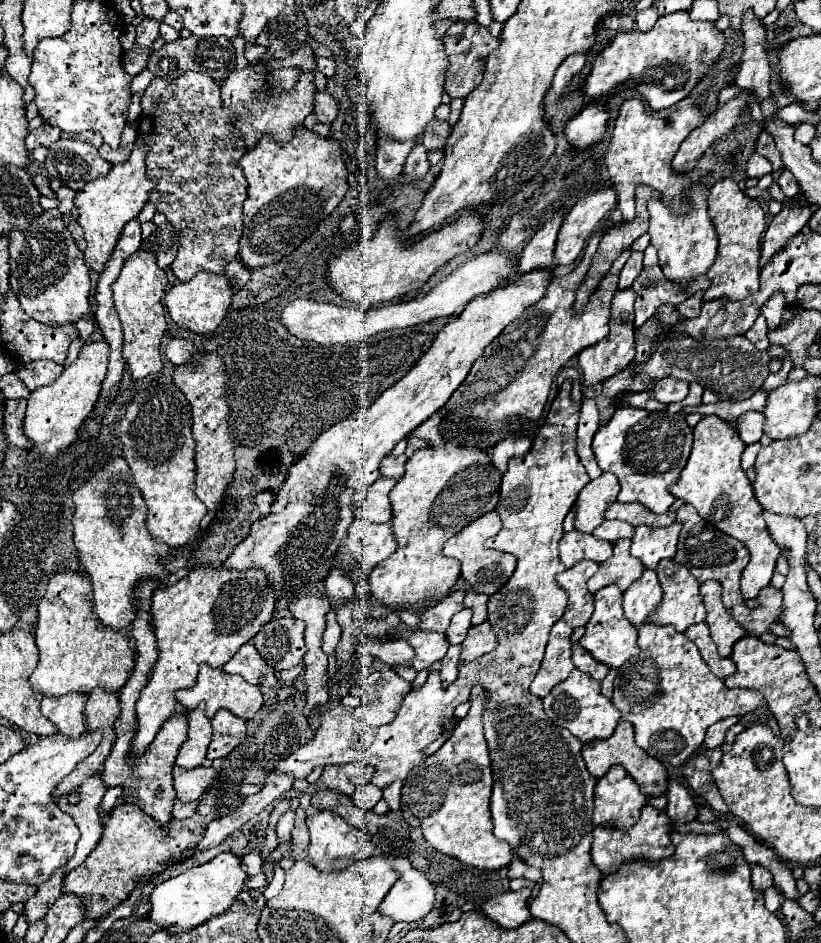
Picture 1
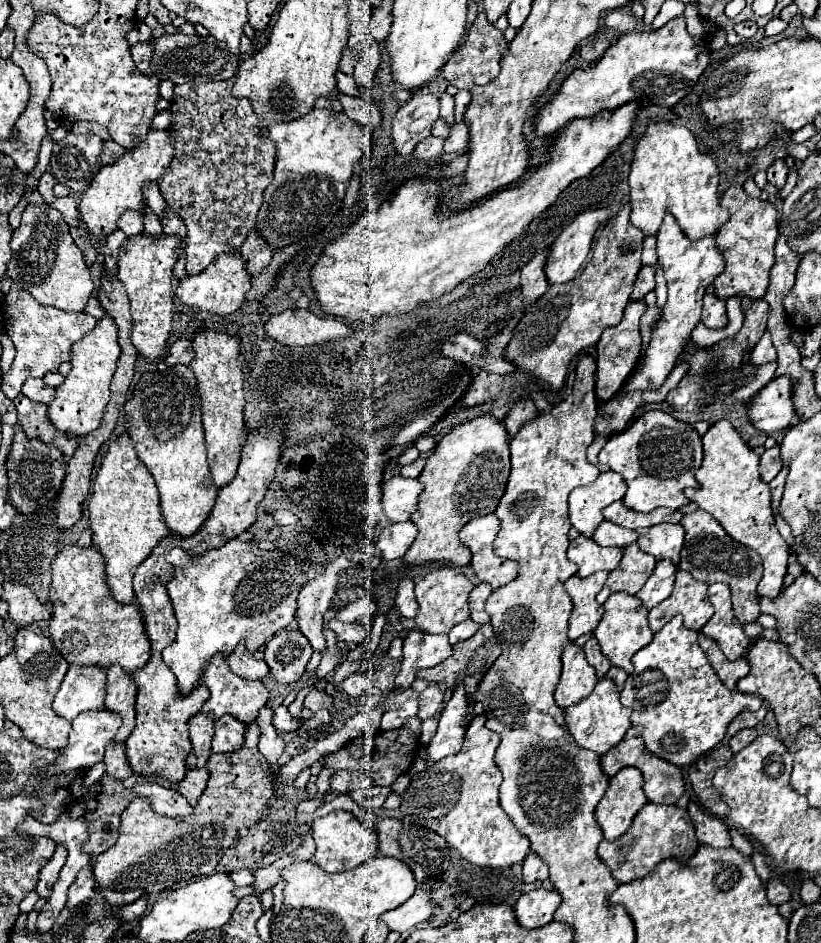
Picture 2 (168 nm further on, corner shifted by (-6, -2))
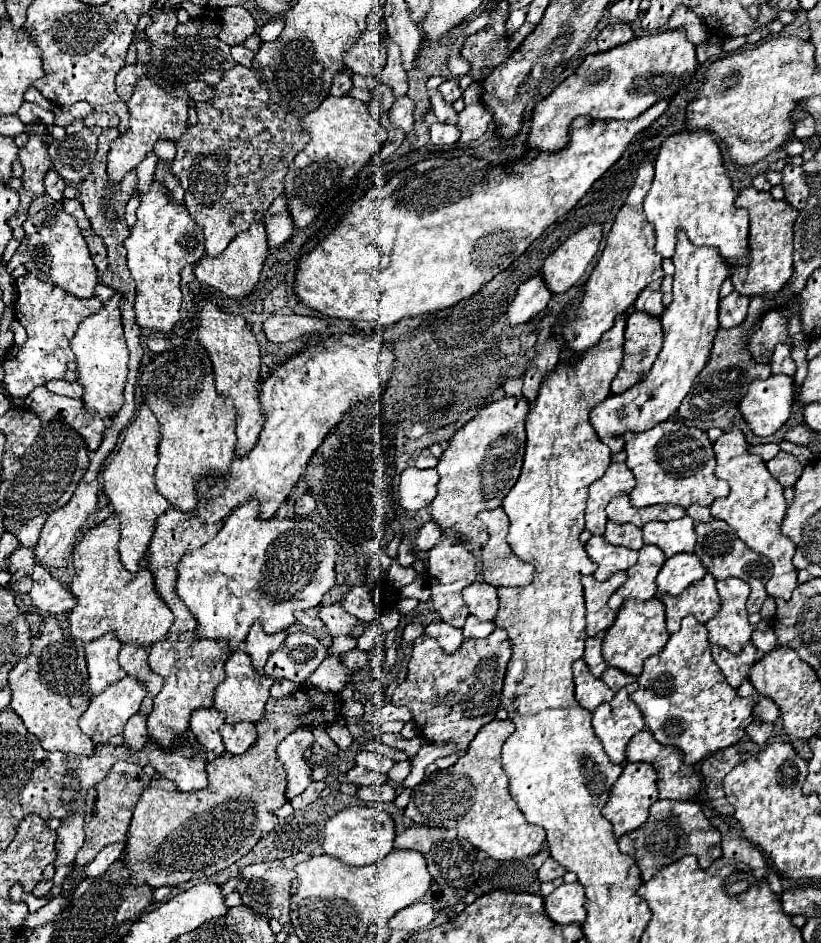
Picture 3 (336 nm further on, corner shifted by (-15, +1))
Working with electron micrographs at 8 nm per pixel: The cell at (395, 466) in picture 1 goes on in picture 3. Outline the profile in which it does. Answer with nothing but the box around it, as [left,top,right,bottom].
[415,448,437,468]

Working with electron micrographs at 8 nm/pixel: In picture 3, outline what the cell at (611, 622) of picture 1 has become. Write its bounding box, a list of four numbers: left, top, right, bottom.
[603,598,671,676]

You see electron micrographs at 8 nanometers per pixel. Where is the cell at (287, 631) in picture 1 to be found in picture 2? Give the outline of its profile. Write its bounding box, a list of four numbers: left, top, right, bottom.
[264,629,314,683]

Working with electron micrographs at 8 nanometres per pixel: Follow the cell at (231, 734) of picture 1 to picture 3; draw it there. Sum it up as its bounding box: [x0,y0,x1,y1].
[221,722,257,754]

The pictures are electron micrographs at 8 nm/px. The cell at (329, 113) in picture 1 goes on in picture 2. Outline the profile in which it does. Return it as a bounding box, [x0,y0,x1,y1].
[336,93,380,129]

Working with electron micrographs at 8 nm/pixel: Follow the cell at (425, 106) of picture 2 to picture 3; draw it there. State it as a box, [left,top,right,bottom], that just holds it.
[439,78,463,100]

